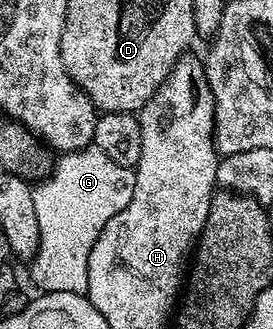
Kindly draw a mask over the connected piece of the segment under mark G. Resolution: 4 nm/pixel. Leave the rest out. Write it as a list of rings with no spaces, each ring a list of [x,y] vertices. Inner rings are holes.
[[[95,146],[80,148],[78,152],[67,152],[56,157],[55,163],[44,180],[32,185],[35,200],[35,218],[39,220],[39,246],[37,254],[28,265],[33,280],[41,292],[80,292],[88,293],[87,262],[91,258],[91,246],[95,246],[95,238],[131,202],[131,194],[135,194],[135,171],[111,162],[103,150]]]

